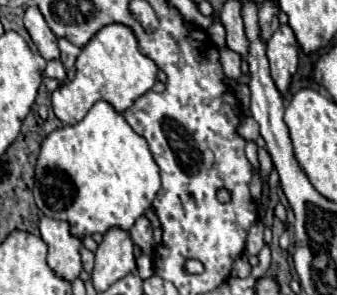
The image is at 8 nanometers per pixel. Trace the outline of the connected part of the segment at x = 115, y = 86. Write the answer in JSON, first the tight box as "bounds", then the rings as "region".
{"bounds":[53,23,157,123],"region":[[[111,23],[99,29],[91,41],[81,49],[77,63],[67,71],[67,79],[53,91],[53,111],[63,123],[79,123],[95,101],[111,103],[119,113],[133,105],[137,97],[147,93],[157,81],[157,65],[139,51],[139,41],[131,27]]]}

